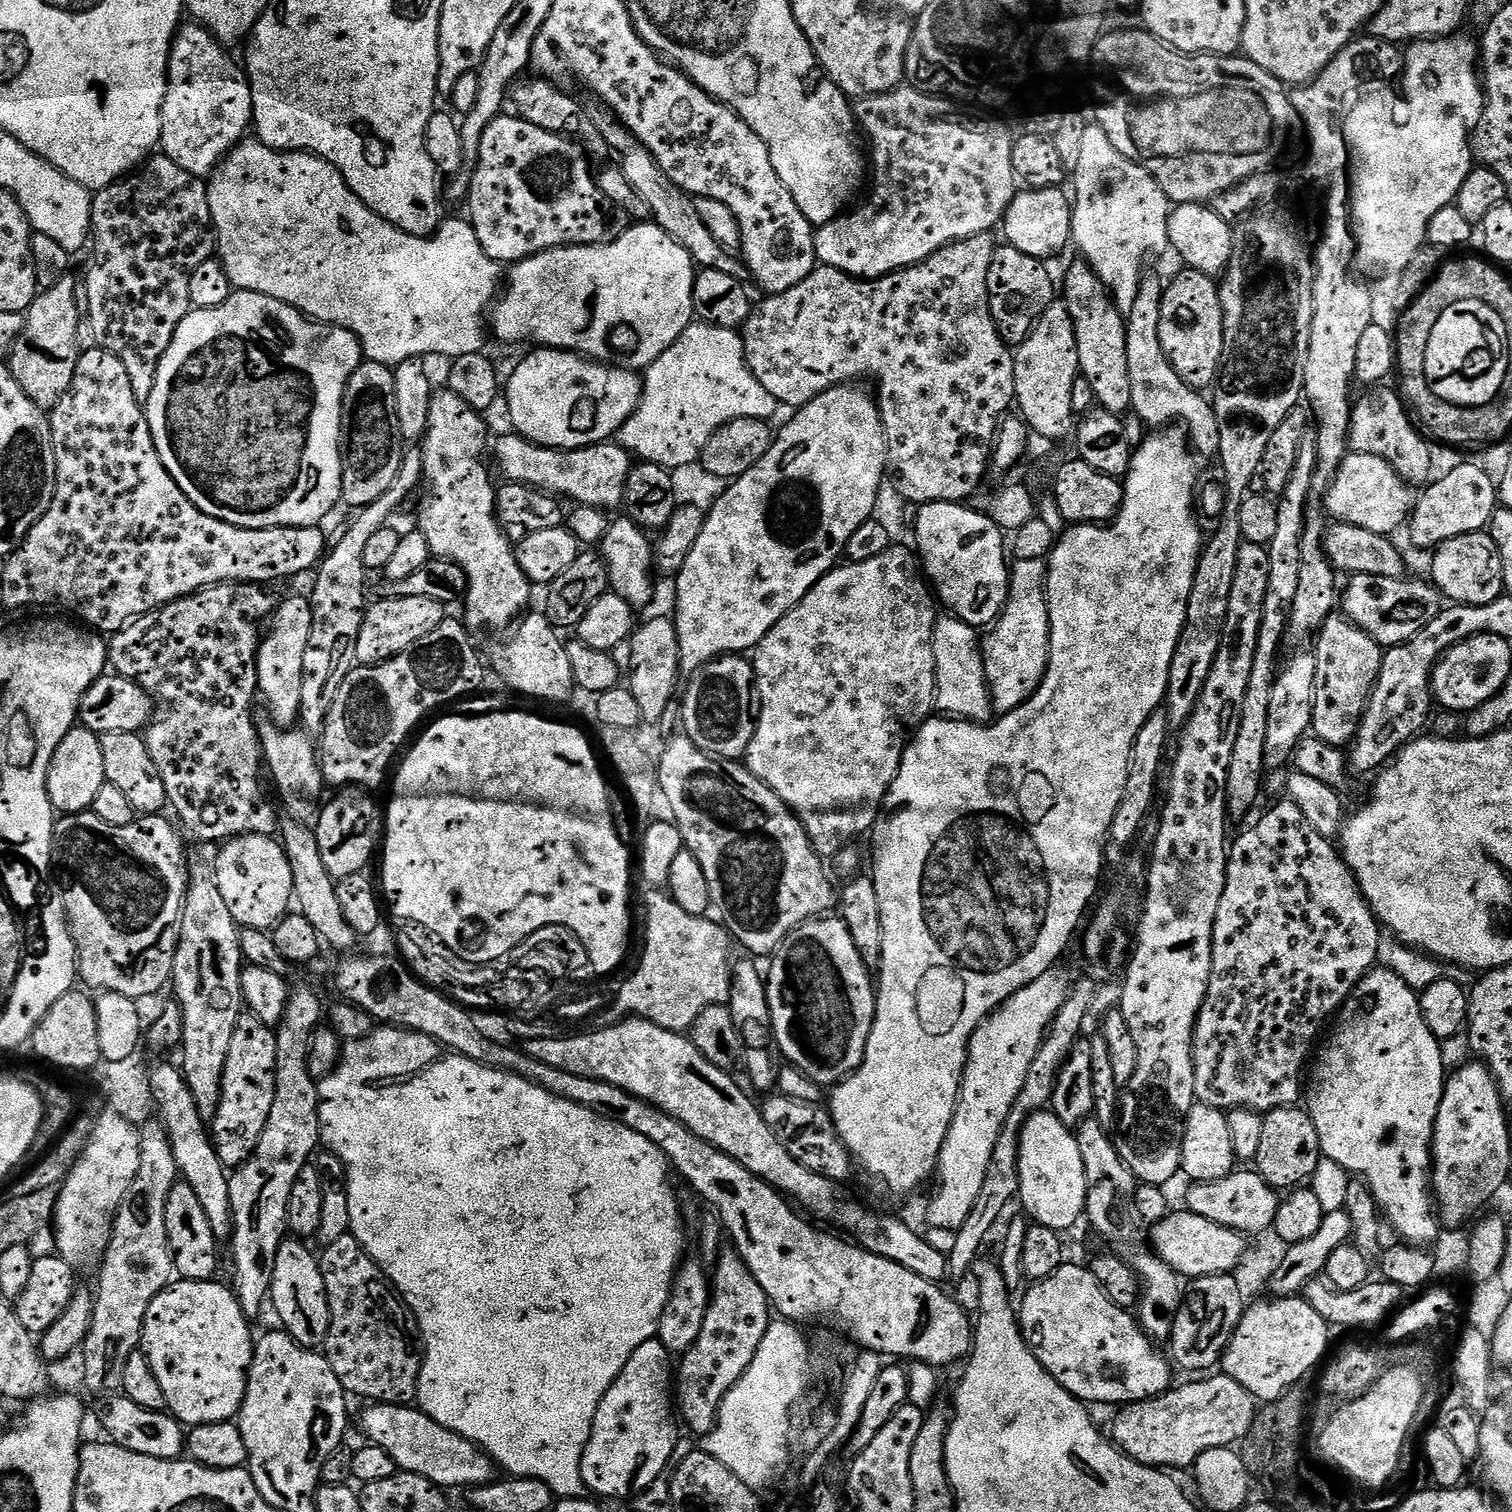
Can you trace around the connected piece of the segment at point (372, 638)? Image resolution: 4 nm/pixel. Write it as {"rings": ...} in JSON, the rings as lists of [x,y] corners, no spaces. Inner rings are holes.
{"rings":[[[393,595],[391,599],[367,605],[362,630],[358,630],[357,665],[381,664],[383,660],[408,651],[418,642],[418,638],[426,638],[426,634],[430,634],[430,630],[436,629],[446,618],[445,605],[434,598]]]}

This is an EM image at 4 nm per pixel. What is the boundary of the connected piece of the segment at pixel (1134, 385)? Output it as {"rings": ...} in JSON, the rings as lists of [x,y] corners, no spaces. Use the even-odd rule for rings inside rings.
{"rings":[[[1145,275],[1138,286],[1138,298],[1134,298],[1134,306],[1126,313],[1126,370],[1130,370],[1131,411],[1136,412],[1142,423],[1152,430],[1160,430],[1179,422],[1186,429],[1191,447],[1201,457],[1215,457],[1220,451],[1220,431],[1209,397],[1204,397],[1207,395],[1182,382],[1174,366],[1170,366],[1158,338],[1164,290],[1162,280],[1160,284],[1158,277]]]}

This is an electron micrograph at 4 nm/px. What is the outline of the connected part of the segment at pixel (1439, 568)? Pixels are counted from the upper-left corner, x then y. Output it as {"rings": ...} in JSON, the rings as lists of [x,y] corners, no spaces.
{"rings":[[[1487,531],[1462,534],[1458,538],[1450,538],[1431,553],[1432,576],[1441,597],[1452,604],[1469,604],[1470,606],[1486,606],[1500,596],[1505,595],[1504,575],[1502,574],[1502,554],[1498,546],[1494,546],[1491,535]]]}

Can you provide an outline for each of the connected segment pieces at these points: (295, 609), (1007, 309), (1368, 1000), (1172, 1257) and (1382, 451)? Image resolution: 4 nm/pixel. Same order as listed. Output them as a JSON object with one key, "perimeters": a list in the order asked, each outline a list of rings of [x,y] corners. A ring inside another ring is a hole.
{"perimeters":[[[[307,595],[281,599],[272,613],[270,627],[261,639],[256,655],[256,686],[259,695],[268,703],[267,716],[279,728],[291,728],[300,719],[302,710],[302,662],[310,642],[312,602]]],[[[1007,242],[1001,243],[990,258],[988,275],[988,301],[990,314],[996,323],[998,334],[1009,346],[1018,346],[1032,333],[1032,327],[1057,299],[1058,288],[1052,285],[1048,264],[1043,259],[1024,254]]],[[[1379,966],[1365,974],[1356,983],[1355,990],[1348,995],[1348,1001],[1340,1007],[1334,1023],[1331,1025],[1332,1033],[1323,1037],[1322,1043],[1315,1049],[1314,1059],[1310,1064],[1310,1071],[1306,1076],[1306,1110],[1314,1122],[1314,1130],[1318,1130],[1318,1142],[1323,1159],[1338,1162],[1353,1177],[1364,1180],[1368,1184],[1373,1197],[1376,1199],[1379,1211],[1392,1223],[1392,1228],[1397,1232],[1401,1241],[1413,1246],[1428,1246],[1439,1235],[1442,1224],[1434,1211],[1434,1193],[1432,1191],[1432,1131],[1434,1122],[1438,1118],[1438,1106],[1442,1102],[1446,1069],[1442,1062],[1441,1041],[1436,1039],[1435,1034],[1426,1026],[1420,1009],[1420,997],[1398,974],[1394,974],[1389,968]]],[[[1187,1210],[1179,1211],[1169,1211],[1167,1216],[1163,1216],[1151,1225],[1152,1251],[1181,1278],[1195,1278],[1223,1272],[1234,1273],[1246,1251],[1245,1237],[1235,1232],[1233,1228],[1218,1226],[1218,1222],[1210,1222],[1210,1218],[1198,1218],[1198,1214]]],[[[1376,386],[1355,401],[1352,421],[1348,431],[1348,443],[1352,452],[1374,454],[1386,462],[1404,479],[1406,484],[1424,486],[1433,479],[1432,448],[1414,423],[1413,417],[1400,399],[1399,391],[1392,392],[1388,386]],[[1424,440],[1425,441],[1424,441]],[[1420,484],[1420,485],[1419,485]]]]}

